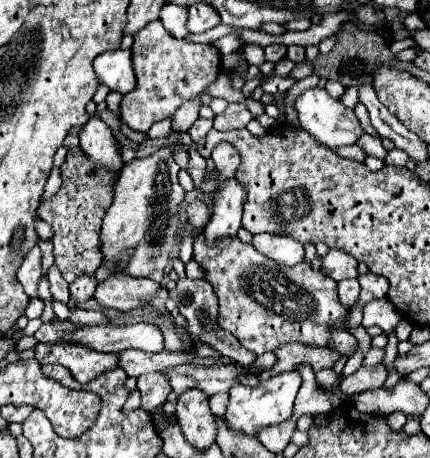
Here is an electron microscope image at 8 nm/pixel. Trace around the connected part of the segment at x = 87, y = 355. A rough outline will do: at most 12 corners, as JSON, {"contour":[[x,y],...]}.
{"contour":[[80,344],[36,346],[40,364],[60,364],[80,384],[118,368],[118,354]]}

